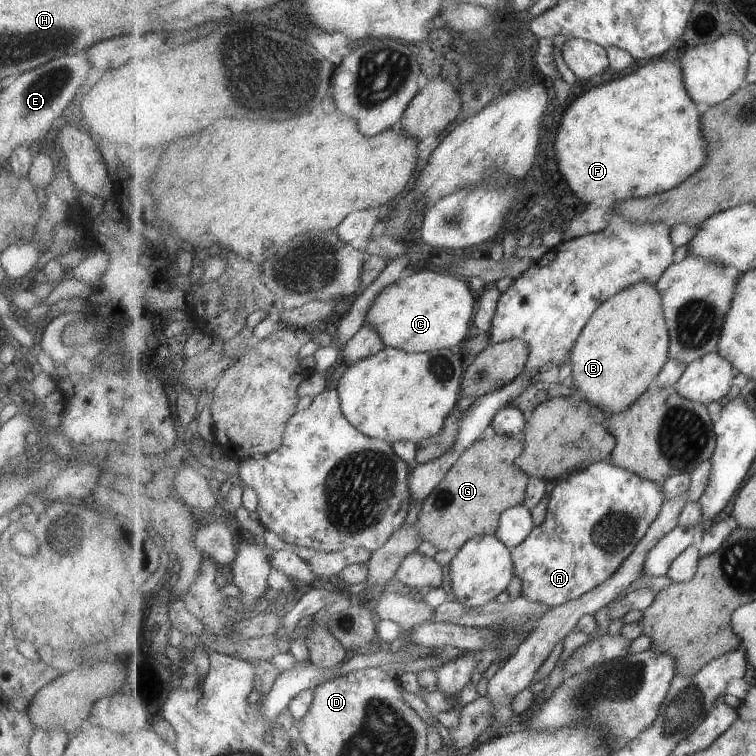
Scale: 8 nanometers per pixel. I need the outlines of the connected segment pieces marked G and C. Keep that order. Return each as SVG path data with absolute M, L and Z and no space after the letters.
M499 434L486 440L479 439L470 446L420 508L415 525L424 540L437 550L446 550L455 554L474 536L495 535L500 525L501 515L507 509L523 505L525 502L530 476L516 466L518 456L521 456L525 449L526 443L523 437Z
M433 267L419 270L385 287L366 316L366 324L377 329L387 347L410 353L455 349L467 340L474 322L475 295L467 280Z

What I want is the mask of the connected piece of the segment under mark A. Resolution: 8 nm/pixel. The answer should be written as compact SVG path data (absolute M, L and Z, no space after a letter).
M610 460L593 463L589 468L570 474L556 483L549 497L545 520L512 550L514 574L522 580L523 596L552 607L583 596L617 572L646 536L650 526L658 520L667 500L663 487L658 483L644 479Z

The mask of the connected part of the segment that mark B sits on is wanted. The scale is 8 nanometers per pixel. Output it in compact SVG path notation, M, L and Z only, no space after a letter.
M641 281L608 298L584 326L570 354L572 375L585 401L601 406L608 416L637 402L670 359L670 330L657 286Z

